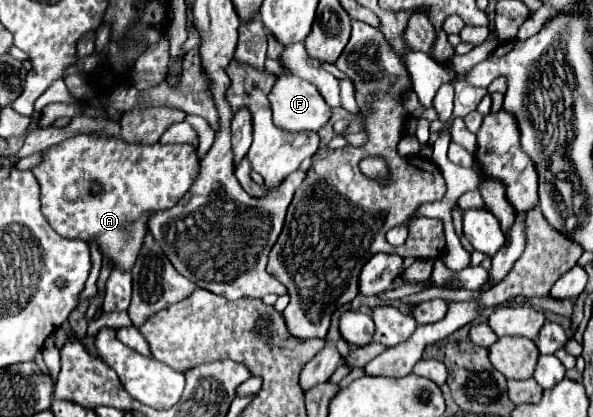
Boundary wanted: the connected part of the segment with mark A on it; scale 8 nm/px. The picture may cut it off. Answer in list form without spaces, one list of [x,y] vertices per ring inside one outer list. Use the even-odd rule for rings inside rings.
[[[76,135],[64,139],[62,143],[44,151],[44,161],[32,169],[40,185],[42,213],[52,229],[62,237],[72,239],[94,239],[98,249],[112,259],[112,265],[130,271],[134,267],[136,255],[140,251],[142,239],[148,231],[146,221],[150,211],[168,209],[178,203],[178,199],[188,191],[190,183],[198,175],[198,155],[192,145],[126,145],[120,137],[88,137]],[[92,181],[102,183],[102,195],[94,197],[90,193]]]

